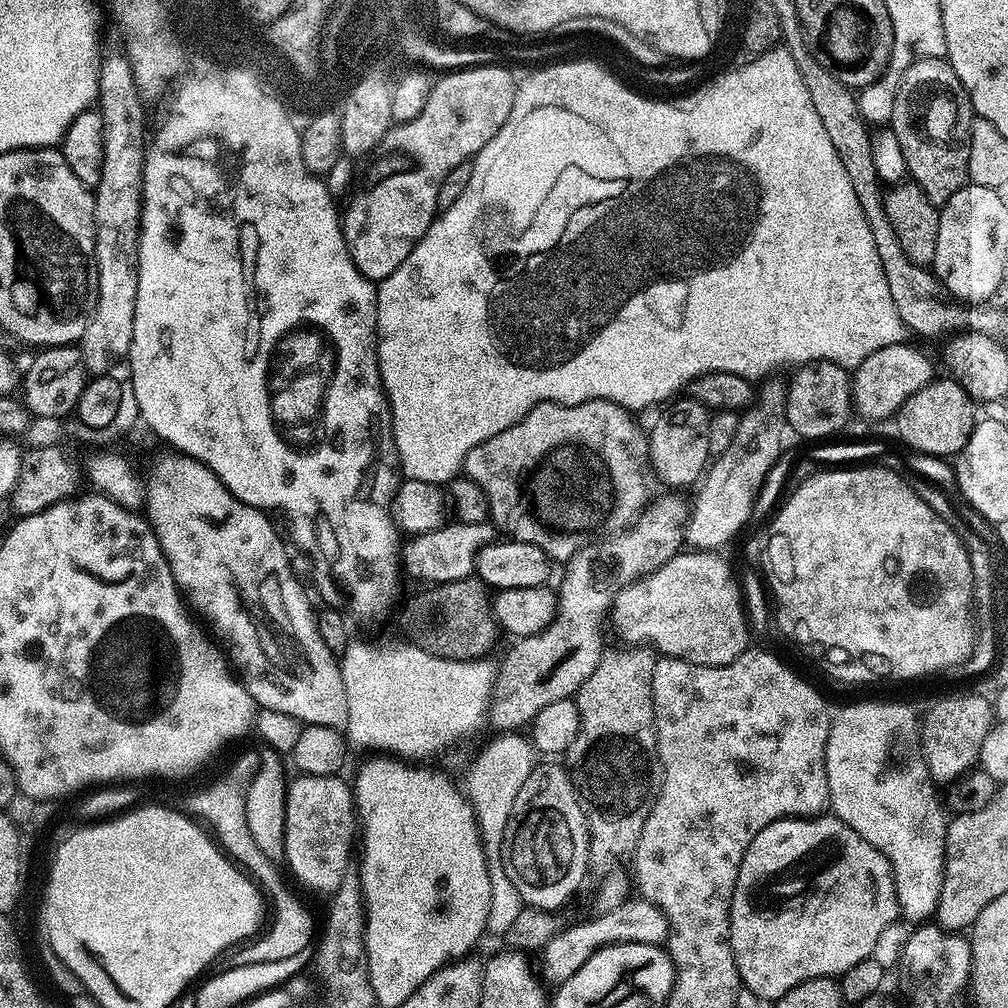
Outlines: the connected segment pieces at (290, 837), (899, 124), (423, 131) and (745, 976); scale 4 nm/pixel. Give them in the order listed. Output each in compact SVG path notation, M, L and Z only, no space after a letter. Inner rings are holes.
M334 776L295 777L287 785L285 798L284 860L300 884L312 892L333 894L349 875L348 859L354 856L354 841L358 836L356 806L349 781Z
M924 56L911 61L913 64L904 72L904 77L899 77L896 85L896 98L892 103L892 119L890 121L890 131L894 134L894 138L898 138L898 146L902 146L902 154L906 158L906 166L908 167L908 176L916 183L920 189L926 194L926 198L931 204L943 206L946 201L952 197L959 188L969 183L968 167L970 166L970 126L974 119L972 103L966 94L966 90L962 86L962 82L958 78L958 74L953 70L952 65L947 59L938 56Z
M465 67L441 75L444 77L433 83L430 99L422 109L422 114L401 124L393 123L382 140L359 161L354 172L352 201L348 209L342 212L342 227L354 266L366 279L373 282L384 280L394 274L402 262L406 262L410 250L414 250L414 246L437 219L438 190L442 182L446 182L446 174L450 174L454 166L472 160L482 150L482 146L486 146L486 142L490 142L490 138L502 130L506 118L510 118L510 106L514 106L518 80L506 69L494 67Z
M831 814L789 818L766 826L750 842L750 850L742 858L730 906L728 941L741 985L768 1002L775 1002L786 990L794 990L798 982L823 976L839 978L858 962L869 959L880 935L899 916L892 867L882 850L870 846L866 838Z

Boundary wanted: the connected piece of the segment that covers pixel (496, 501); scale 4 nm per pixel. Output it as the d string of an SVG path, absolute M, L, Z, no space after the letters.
M587 400L581 404L539 404L530 409L521 420L514 422L514 426L494 434L494 438L486 438L486 442L474 446L474 450L465 454L463 475L480 487L488 502L488 515L491 523L505 537L536 546L548 556L549 561L567 562L577 554L583 553L587 544L592 544L595 540L607 541L632 528L644 509L657 499L658 477L655 468L652 467L652 455L648 450L649 433L645 429L643 432L639 422L632 416L635 415L629 409L624 408L621 404L615 404L613 400Z

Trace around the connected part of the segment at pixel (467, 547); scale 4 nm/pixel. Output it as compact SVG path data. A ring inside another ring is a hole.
M445 523L428 533L413 535L402 548L402 568L416 580L425 580L425 585L445 584L455 580L467 580L476 567L476 555L485 544L497 539L498 532L491 523L462 524Z

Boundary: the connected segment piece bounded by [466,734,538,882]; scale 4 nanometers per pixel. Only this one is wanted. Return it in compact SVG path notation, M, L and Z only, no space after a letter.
M508 734L512 736L496 736L476 757L472 760L472 765L468 768L468 788L466 795L472 801L472 808L476 812L476 820L480 823L480 840L483 842L488 858L488 873L490 878L496 882L502 876L502 861L500 858L500 848L504 844L504 831L508 825L508 819L514 806L514 798L518 798L518 790L522 790L522 782L530 778L530 774L535 770L538 763L537 753L531 743L524 740L520 734Z

